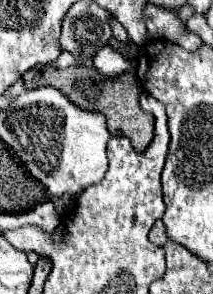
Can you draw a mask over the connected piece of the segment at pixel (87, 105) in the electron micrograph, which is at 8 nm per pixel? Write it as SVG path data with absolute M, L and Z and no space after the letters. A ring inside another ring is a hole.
M43 65L43 67L33 67L25 73L23 77L25 89L35 89L35 87L55 87L61 91L73 105L85 111L99 111L107 119L107 129L111 135L123 135L131 139L133 147L141 153L149 147L153 139L153 115L143 111L139 107L139 95L141 95L141 83L135 73L123 73L119 77L105 77L97 69L89 69L85 65L77 67L67 67L67 69L55 69L53 65Z

